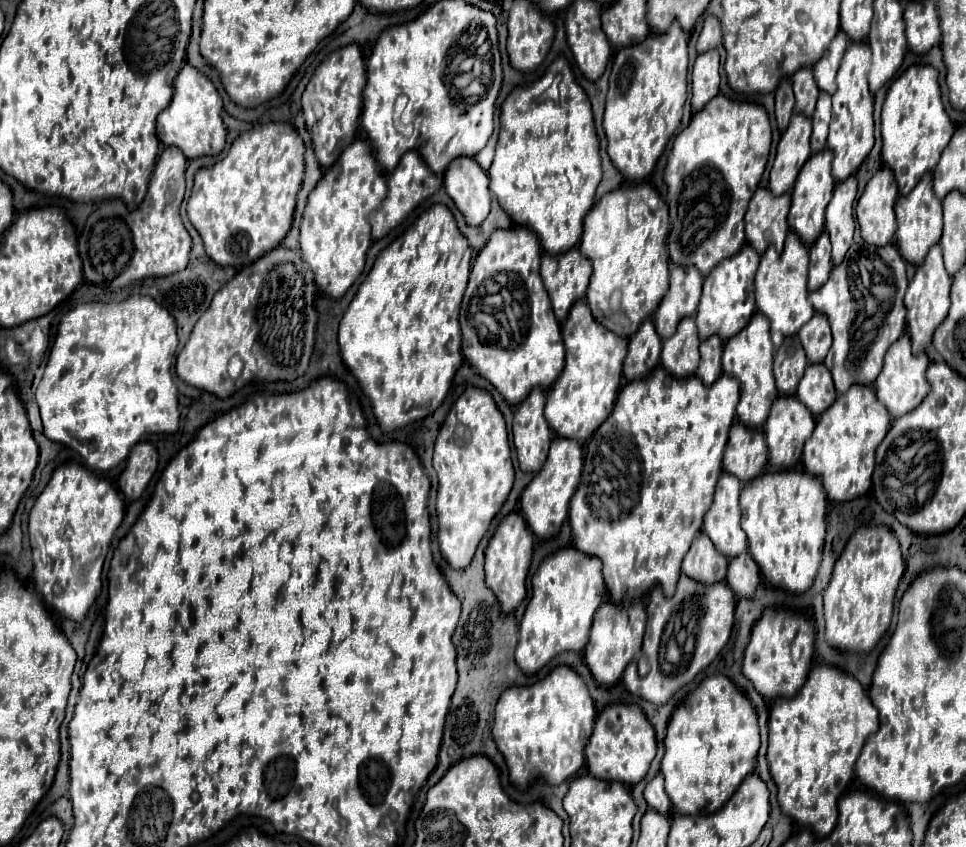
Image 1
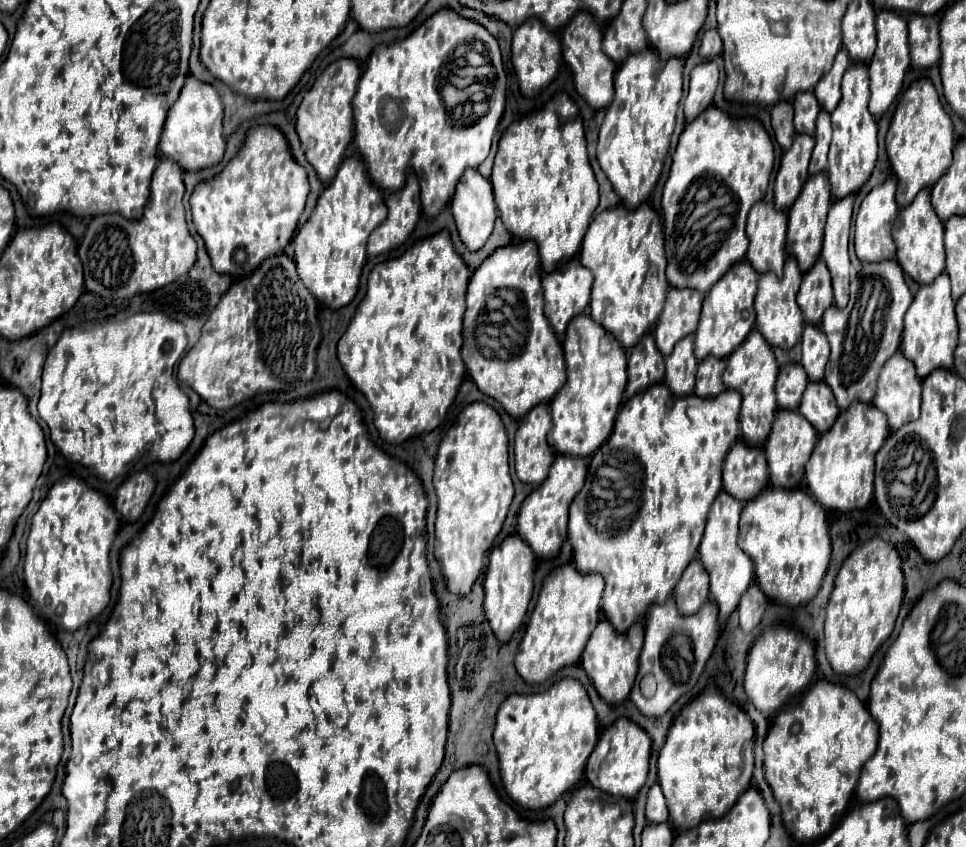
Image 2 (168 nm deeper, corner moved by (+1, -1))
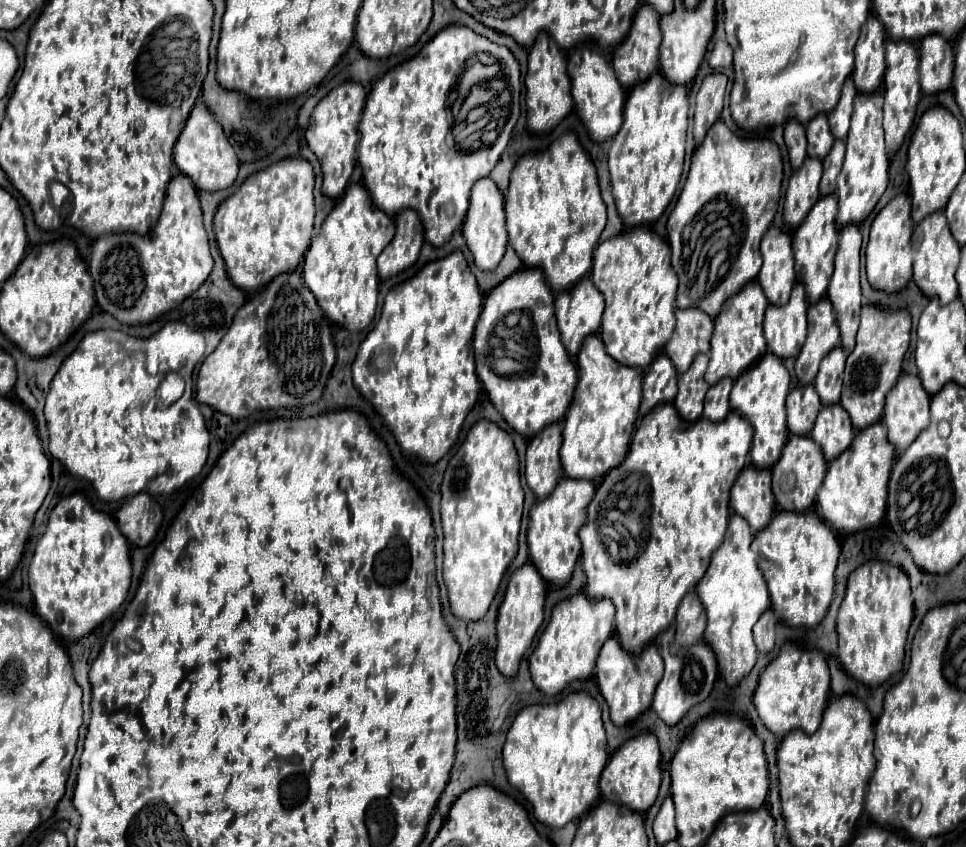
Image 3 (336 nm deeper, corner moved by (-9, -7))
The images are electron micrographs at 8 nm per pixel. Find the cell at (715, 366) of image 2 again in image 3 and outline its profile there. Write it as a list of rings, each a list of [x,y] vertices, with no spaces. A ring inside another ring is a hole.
[[[725,377],[721,379],[717,385],[709,387],[707,397],[705,397],[705,407],[703,407],[703,417],[711,419],[711,421],[723,421],[723,417],[727,417],[729,413],[729,393],[731,393],[731,385],[733,379]]]

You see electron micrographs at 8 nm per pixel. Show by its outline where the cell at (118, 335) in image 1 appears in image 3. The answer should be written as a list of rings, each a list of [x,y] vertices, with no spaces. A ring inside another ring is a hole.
[[[169,321],[149,337],[125,335],[121,330],[109,329],[87,333],[79,341],[77,349],[69,357],[65,357],[51,381],[51,391],[45,403],[51,455],[57,457],[73,475],[91,481],[91,485],[95,483],[93,487],[103,501],[117,501],[125,495],[135,495],[143,489],[149,489],[153,477],[169,471],[177,473],[179,479],[169,481],[169,493],[179,489],[185,481],[199,475],[207,461],[209,431],[197,403],[193,403],[191,381],[191,373],[203,353],[203,335],[181,321]],[[167,373],[179,373],[185,379],[187,387],[181,399],[177,399],[169,407],[161,407],[157,391]]]

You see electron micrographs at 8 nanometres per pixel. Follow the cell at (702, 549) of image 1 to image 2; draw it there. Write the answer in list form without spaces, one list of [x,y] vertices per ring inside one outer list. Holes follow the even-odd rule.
[[[695,559],[679,579],[673,599],[681,611],[681,615],[693,615],[701,609],[701,605],[709,599],[709,575],[703,565]]]

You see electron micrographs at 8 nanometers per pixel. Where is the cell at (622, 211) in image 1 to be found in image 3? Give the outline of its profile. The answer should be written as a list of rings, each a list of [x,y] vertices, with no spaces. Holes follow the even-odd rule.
[[[627,229],[597,245],[593,253],[591,281],[605,295],[601,339],[615,361],[631,367],[647,367],[655,353],[663,351],[675,327],[677,275],[671,267],[669,245],[651,229]]]

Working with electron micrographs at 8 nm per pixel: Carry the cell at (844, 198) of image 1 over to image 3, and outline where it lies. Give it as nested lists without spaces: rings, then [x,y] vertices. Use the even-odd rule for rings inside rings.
[[[845,225],[841,229],[841,241],[839,241],[839,249],[837,249],[837,255],[835,255],[835,273],[833,273],[829,289],[827,289],[827,295],[829,295],[829,299],[831,299],[831,303],[837,311],[845,351],[851,351],[851,345],[855,345],[855,333],[857,333],[857,327],[859,327],[859,311],[861,311],[861,305],[863,305],[861,303],[861,299],[863,299],[861,283],[859,283],[859,269],[861,269],[859,251],[861,251],[859,227],[857,225]]]

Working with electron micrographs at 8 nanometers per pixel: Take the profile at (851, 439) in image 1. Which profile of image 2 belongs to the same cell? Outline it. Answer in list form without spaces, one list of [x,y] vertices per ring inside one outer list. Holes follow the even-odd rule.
[[[853,401],[851,407],[837,417],[835,425],[819,437],[805,467],[807,489],[817,499],[817,503],[821,503],[821,507],[847,513],[865,507],[873,499],[875,455],[885,443],[887,435],[887,419],[871,403]]]

